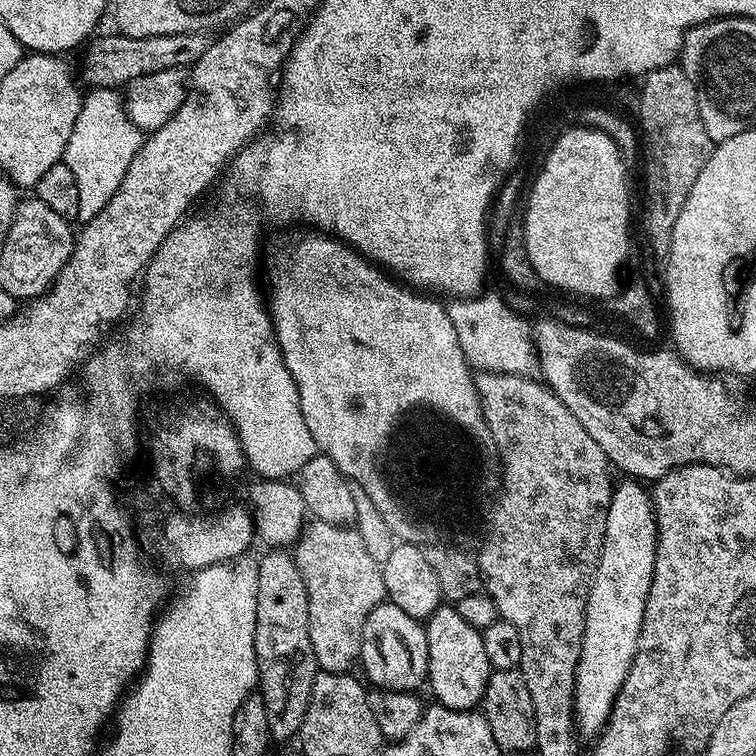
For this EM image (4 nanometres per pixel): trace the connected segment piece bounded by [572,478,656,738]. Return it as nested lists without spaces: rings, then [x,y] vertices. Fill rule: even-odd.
[[[635,478],[615,485],[606,514],[606,534],[602,538],[600,561],[592,576],[586,602],[586,622],[582,650],[576,667],[576,693],[572,699],[574,724],[581,737],[599,736],[612,713],[612,703],[634,662],[638,634],[656,557],[656,515],[649,489]]]

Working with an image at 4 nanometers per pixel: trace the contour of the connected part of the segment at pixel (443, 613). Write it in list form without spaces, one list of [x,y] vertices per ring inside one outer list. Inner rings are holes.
[[[441,606],[433,616],[429,616],[424,629],[426,646],[428,647],[428,678],[427,687],[432,687],[435,703],[450,710],[471,712],[483,701],[486,682],[490,678],[493,668],[486,658],[486,650],[482,646],[481,629],[470,626],[470,622],[458,615],[454,606]]]

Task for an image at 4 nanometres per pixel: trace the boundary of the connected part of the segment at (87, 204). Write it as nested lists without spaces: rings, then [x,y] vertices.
[[[93,88],[80,101],[78,122],[74,122],[74,134],[66,142],[62,163],[74,170],[78,182],[78,210],[75,219],[87,222],[94,218],[110,202],[114,190],[122,182],[134,154],[144,144],[145,133],[130,122],[124,109],[124,97],[115,88]]]

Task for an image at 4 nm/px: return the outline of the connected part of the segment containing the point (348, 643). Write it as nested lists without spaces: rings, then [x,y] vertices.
[[[312,520],[305,523],[303,532],[300,533],[299,540],[294,545],[294,555],[296,565],[302,574],[302,578],[306,582],[306,598],[308,599],[308,617],[310,618],[310,646],[314,646],[314,658],[316,659],[316,667],[321,672],[348,672],[351,664],[354,665],[360,659],[360,647],[364,641],[364,627],[366,626],[366,618],[370,614],[370,610],[374,610],[382,603],[385,603],[384,595],[384,573],[382,564],[379,559],[372,557],[372,552],[368,549],[368,544],[364,541],[364,536],[360,532],[355,532],[355,527],[345,526],[342,524],[327,524],[321,520]]]

